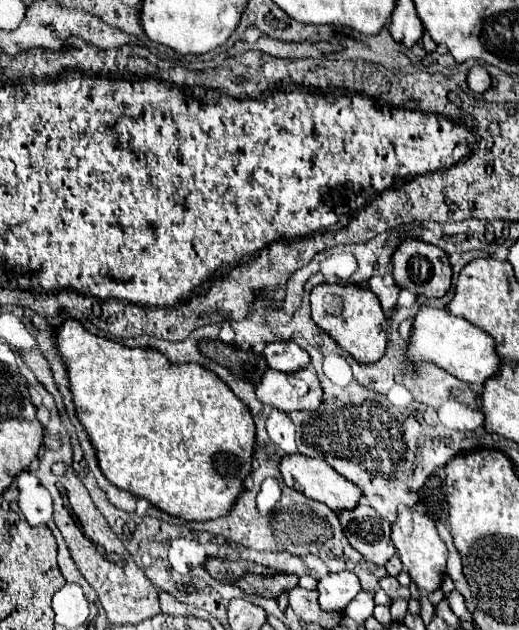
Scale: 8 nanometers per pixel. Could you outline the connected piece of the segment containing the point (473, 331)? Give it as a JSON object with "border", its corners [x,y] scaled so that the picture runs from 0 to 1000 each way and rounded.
{"border":[[[811,487],[811,494],[800,500],[784,567],[792,576],[834,573],[904,611],[931,611],[946,595],[958,592],[965,579],[965,567],[958,563],[954,544],[942,532],[934,532],[923,519],[908,516],[892,503],[877,503],[865,494],[838,487]]]}

